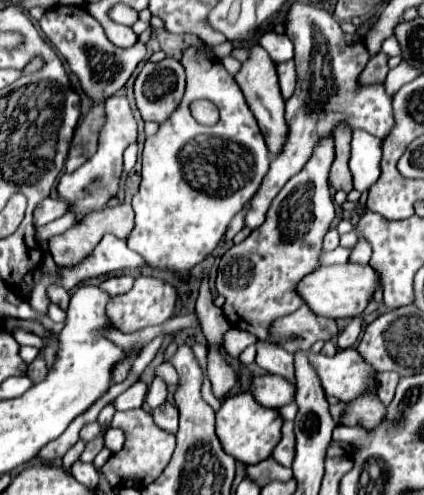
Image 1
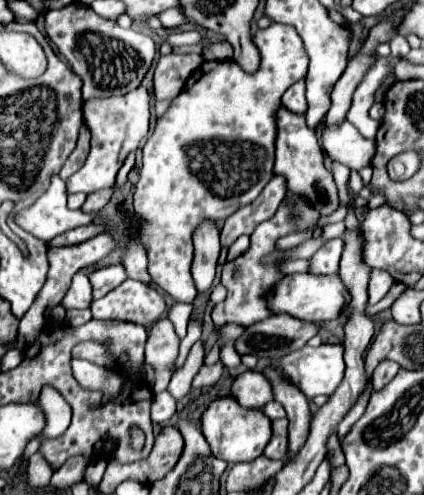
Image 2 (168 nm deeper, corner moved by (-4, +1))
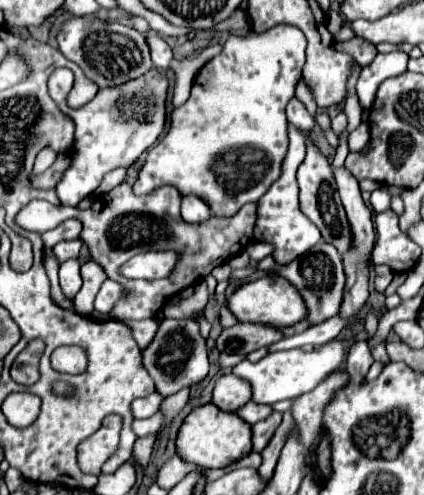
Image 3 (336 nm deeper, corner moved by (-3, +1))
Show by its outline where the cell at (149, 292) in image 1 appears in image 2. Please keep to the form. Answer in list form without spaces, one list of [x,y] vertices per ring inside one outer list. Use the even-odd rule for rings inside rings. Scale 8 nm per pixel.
[[[127,279],[91,305],[95,319],[121,319],[143,327],[151,327],[151,323],[163,317],[165,311],[165,297],[155,287],[135,279]]]

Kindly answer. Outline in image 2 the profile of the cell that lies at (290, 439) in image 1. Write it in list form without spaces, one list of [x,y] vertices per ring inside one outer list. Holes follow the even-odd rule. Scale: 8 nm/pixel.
[[[275,419],[273,437],[269,439],[269,445],[265,447],[263,455],[269,459],[285,461],[285,453],[287,453],[287,419]]]

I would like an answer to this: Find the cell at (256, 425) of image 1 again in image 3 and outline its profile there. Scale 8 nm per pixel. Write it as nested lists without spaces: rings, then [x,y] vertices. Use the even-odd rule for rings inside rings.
[[[206,403],[202,407],[196,407],[184,419],[176,439],[176,447],[186,461],[200,465],[204,469],[228,467],[252,451],[252,429],[236,413],[228,413],[218,409],[214,403]]]

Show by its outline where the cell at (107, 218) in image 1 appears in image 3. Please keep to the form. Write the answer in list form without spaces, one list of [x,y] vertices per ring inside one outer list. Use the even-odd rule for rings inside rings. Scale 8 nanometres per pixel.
[[[68,219],[64,221],[62,225],[58,225],[56,229],[48,231],[42,235],[42,241],[44,241],[44,247],[52,249],[56,243],[60,241],[72,241],[72,239],[80,239],[80,233],[82,233],[82,223],[76,221],[76,219]]]

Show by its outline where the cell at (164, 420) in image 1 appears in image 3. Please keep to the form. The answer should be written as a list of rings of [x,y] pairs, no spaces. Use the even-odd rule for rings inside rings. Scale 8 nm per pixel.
[[[154,391],[152,395],[148,395],[148,397],[144,397],[144,399],[136,399],[136,401],[134,401],[134,403],[132,403],[132,413],[134,413],[134,417],[136,417],[136,419],[152,417],[154,413],[158,413],[158,411],[160,411],[162,401],[164,401],[164,397],[162,397],[158,391]]]

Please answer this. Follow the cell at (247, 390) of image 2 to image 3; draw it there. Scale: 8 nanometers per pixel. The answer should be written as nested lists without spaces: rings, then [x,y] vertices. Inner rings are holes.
[[[224,373],[212,391],[212,401],[224,411],[238,411],[252,399],[252,385],[232,373]]]

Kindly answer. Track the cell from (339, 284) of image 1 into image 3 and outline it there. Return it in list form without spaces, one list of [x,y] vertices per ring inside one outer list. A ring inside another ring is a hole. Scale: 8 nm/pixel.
[[[272,275],[260,277],[240,287],[236,293],[230,295],[228,307],[238,317],[238,321],[260,321],[260,323],[270,323],[276,327],[288,327],[308,317],[308,309],[300,291],[284,277],[272,277]]]

